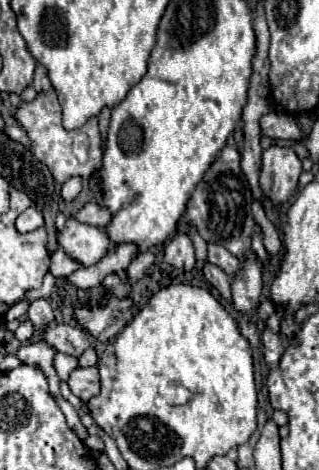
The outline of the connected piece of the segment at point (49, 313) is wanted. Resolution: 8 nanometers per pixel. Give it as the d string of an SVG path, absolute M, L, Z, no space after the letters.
M37 298L29 304L29 310L27 310L27 316L29 320L35 324L37 330L45 328L51 320L53 320L53 310L49 306L49 300L47 298Z

